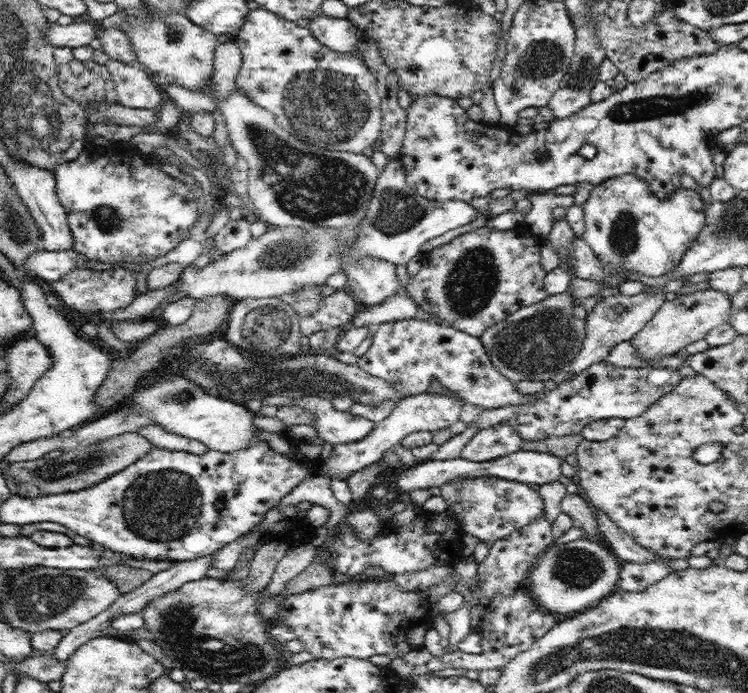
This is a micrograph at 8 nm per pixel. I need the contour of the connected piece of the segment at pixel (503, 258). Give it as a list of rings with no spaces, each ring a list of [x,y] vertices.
[[[484,225],[423,254],[421,267],[416,276],[408,278],[406,289],[412,299],[424,312],[430,314],[431,318],[440,319],[455,330],[479,338],[494,324],[548,297],[544,290],[544,277],[547,272],[540,265],[540,245],[541,240],[536,235],[526,236],[514,229],[496,230]]]

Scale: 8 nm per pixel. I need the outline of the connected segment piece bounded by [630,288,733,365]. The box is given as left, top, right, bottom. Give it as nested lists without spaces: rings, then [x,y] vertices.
[[[712,288],[698,289],[692,295],[666,301],[630,342],[644,363],[659,364],[660,358],[684,352],[689,344],[705,339],[715,327],[729,322],[732,311],[731,298],[725,292]]]

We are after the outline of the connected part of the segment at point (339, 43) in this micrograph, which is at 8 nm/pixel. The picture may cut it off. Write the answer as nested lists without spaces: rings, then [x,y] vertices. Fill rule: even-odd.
[[[324,13],[309,20],[309,29],[316,40],[338,53],[350,53],[357,48],[362,33],[347,18],[334,18]]]

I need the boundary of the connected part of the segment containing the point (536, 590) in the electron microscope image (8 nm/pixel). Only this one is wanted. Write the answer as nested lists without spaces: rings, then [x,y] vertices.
[[[583,537],[560,545],[552,542],[528,572],[529,588],[533,599],[546,611],[571,617],[612,595],[621,567],[621,561],[607,546]]]

